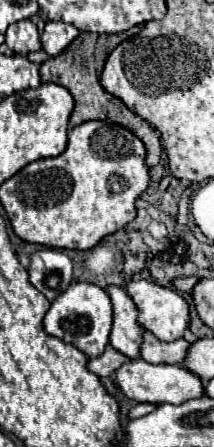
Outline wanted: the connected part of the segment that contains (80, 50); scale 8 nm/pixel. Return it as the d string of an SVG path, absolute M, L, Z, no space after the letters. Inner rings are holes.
M134 26L129 31L123 33L115 33L115 35L99 35L96 33L81 33L61 55L57 57L49 57L43 65L41 65L41 81L43 83L57 83L61 87L65 87L73 99L75 99L75 109L71 113L69 119L69 127L81 125L85 121L111 121L117 125L127 127L129 131L133 131L147 147L147 167L153 167L159 163L161 159L161 141L159 141L159 131L153 129L145 119L141 119L137 113L133 113L127 105L123 105L121 99L113 97L111 93L107 93L100 83L100 74L104 68L109 53L125 39L130 39L138 35L141 26Z

